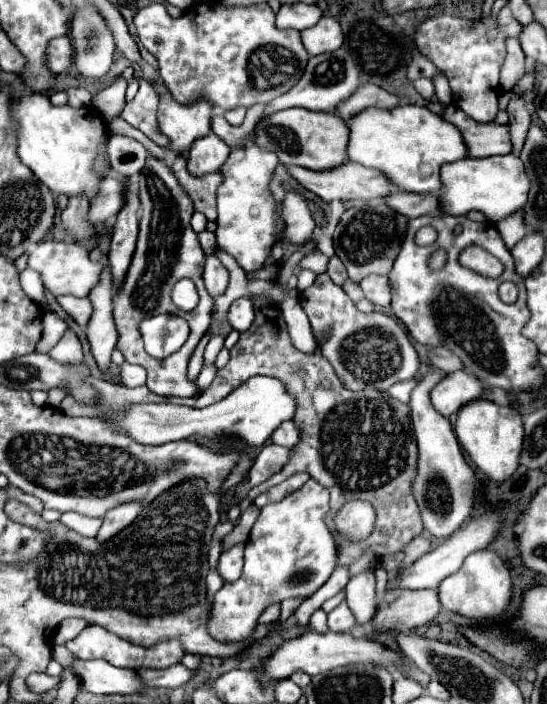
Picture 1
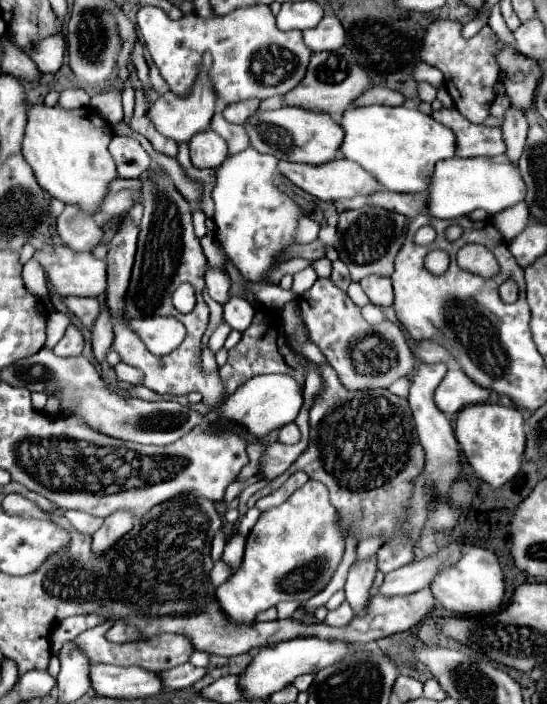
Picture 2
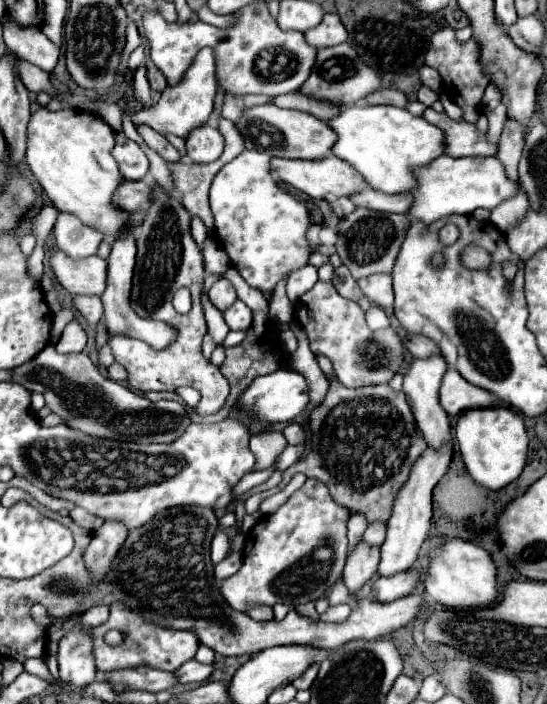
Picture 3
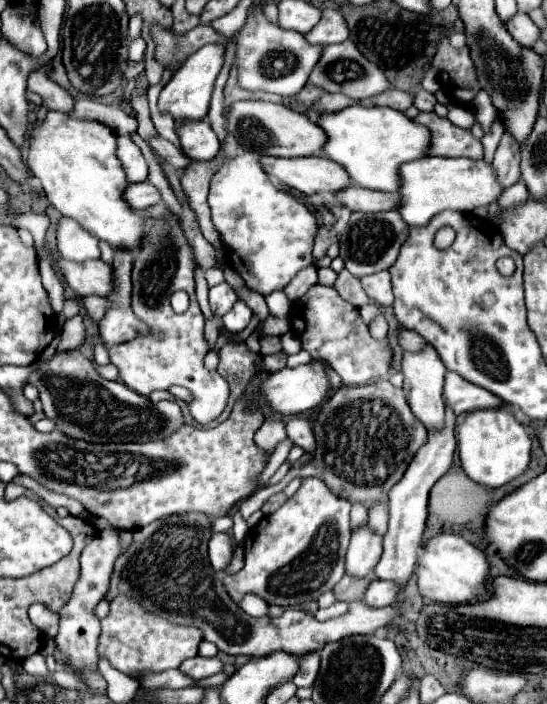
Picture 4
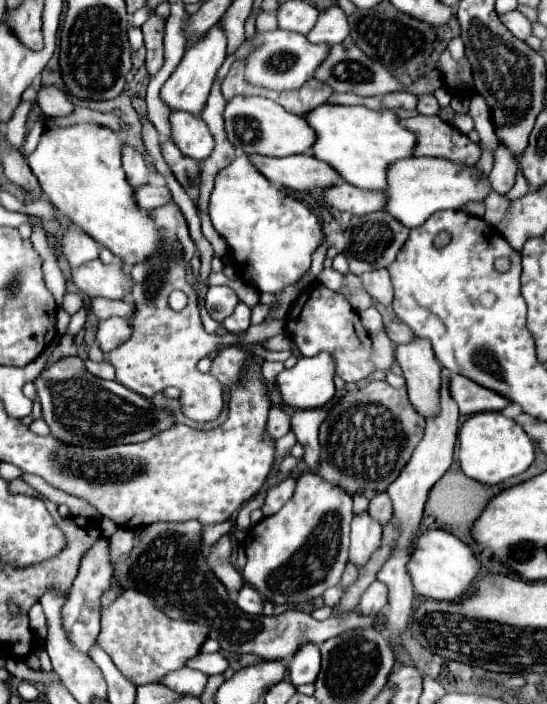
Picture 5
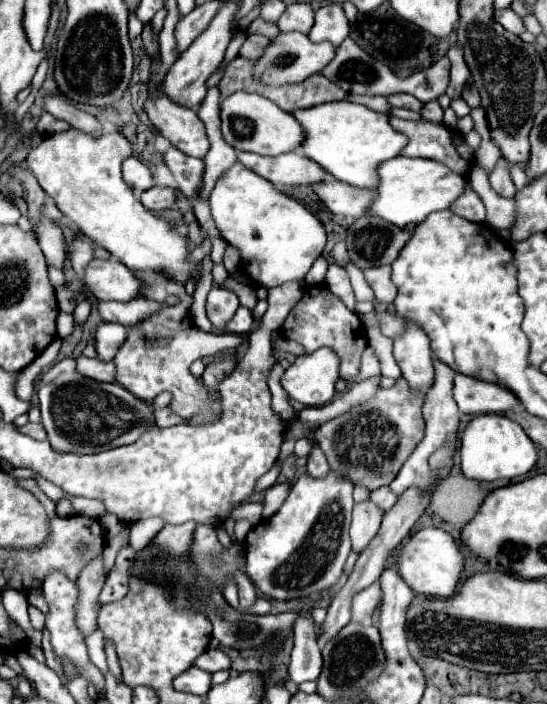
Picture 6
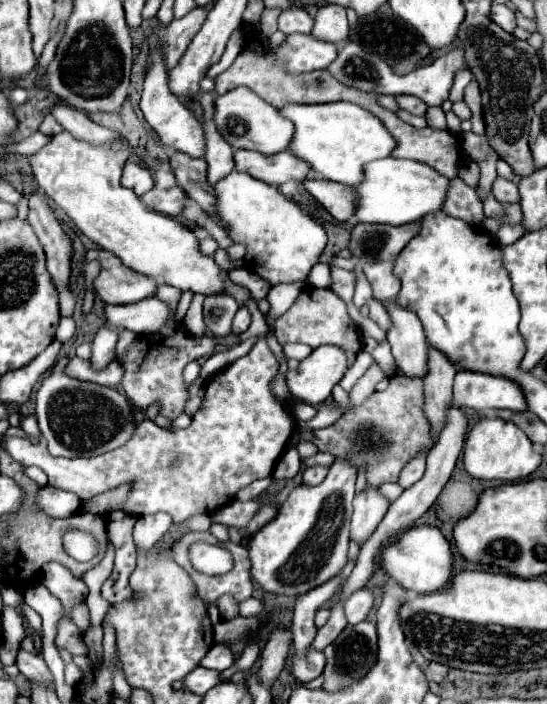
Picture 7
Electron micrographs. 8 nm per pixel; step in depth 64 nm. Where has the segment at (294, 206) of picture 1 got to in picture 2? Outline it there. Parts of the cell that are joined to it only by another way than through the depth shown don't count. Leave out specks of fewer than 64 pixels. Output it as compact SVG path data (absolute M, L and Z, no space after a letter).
M302 216L300 224L298 224L296 236L304 236L306 242L314 242L316 236L318 236L318 230L320 230L320 226L314 220L310 220L308 216Z

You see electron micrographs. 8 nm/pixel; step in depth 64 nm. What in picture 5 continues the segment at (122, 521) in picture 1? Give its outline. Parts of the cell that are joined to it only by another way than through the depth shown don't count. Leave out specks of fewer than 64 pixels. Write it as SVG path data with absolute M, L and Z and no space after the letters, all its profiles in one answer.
M102 538L96 542L96 546L92 546L86 552L86 556L80 564L80 572L70 588L72 596L68 598L68 608L64 608L64 628L68 628L72 642L82 652L90 650L90 646L96 642L96 636L100 632L100 596L108 590L110 580L112 580L112 572L114 572L114 568L108 558L108 540Z

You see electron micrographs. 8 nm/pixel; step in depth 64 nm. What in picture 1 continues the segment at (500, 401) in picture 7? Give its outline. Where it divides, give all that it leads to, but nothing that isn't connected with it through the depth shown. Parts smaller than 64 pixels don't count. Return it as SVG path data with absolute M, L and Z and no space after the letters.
M466 370L446 374L444 380L436 384L436 388L430 394L434 408L446 418L456 414L464 404L474 402L482 396L484 396L482 382L476 380L476 376L468 374Z

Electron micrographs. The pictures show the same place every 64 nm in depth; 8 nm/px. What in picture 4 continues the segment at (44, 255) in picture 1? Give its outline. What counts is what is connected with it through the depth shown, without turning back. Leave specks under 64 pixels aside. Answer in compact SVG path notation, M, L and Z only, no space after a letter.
M62 260L60 270L68 282L68 286L78 296L110 296L114 290L114 268L106 262L86 260L80 264Z

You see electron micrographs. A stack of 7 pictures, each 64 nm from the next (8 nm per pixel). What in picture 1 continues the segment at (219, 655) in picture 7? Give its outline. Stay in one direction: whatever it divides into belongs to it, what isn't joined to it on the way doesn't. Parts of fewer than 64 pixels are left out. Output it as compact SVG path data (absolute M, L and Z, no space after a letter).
M174 664L164 670L138 670L138 672L148 686L160 688L178 688L196 676L196 670L190 670L184 664Z

